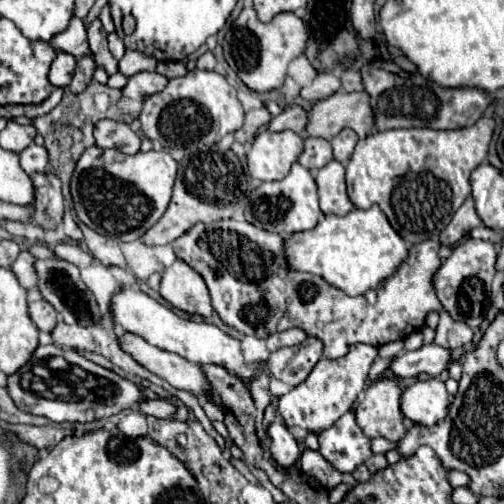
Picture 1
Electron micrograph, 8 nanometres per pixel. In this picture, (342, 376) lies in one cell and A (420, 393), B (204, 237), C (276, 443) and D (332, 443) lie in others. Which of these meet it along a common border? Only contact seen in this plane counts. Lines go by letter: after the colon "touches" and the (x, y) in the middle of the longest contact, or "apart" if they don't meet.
A: apart
B: touches (357, 343)
C: touches (285, 423)
D: touches (334, 422)

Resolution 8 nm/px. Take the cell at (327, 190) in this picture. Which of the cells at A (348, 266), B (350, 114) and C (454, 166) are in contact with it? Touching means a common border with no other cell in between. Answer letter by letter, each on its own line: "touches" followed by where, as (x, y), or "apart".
A: touches (340, 215)
B: apart
C: touches (350, 198)

